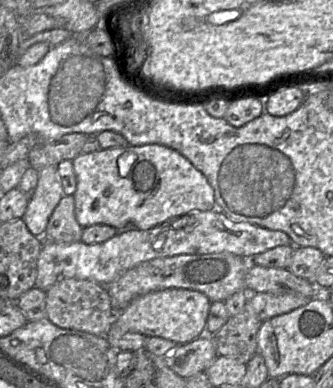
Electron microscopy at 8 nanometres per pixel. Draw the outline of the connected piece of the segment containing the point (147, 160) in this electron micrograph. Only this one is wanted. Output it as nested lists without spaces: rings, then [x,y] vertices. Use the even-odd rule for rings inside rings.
[[[159,144],[114,147],[91,153],[80,153],[72,160],[77,187],[73,194],[74,213],[82,228],[92,225],[108,225],[118,231],[128,228],[148,230],[171,218],[191,211],[211,211],[215,196],[207,178],[178,151]]]

